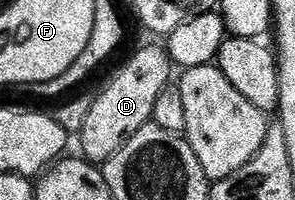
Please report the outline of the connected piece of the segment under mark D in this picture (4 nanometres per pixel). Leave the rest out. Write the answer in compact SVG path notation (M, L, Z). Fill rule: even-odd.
M145 46L126 60L125 67L106 84L105 91L94 97L91 112L87 112L87 120L83 120L79 141L85 161L104 164L139 128L153 121L155 100L171 82L169 70L169 56L162 47L160 50L157 46Z

